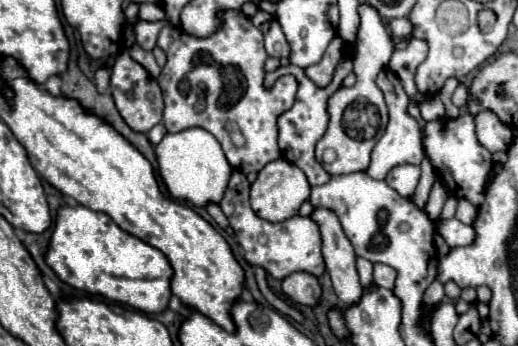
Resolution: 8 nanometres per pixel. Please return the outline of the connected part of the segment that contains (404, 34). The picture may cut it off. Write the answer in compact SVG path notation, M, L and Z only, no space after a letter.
M398 18L398 20L390 20L390 32L392 32L392 40L396 50L404 48L410 38L412 38L412 24L408 18Z

